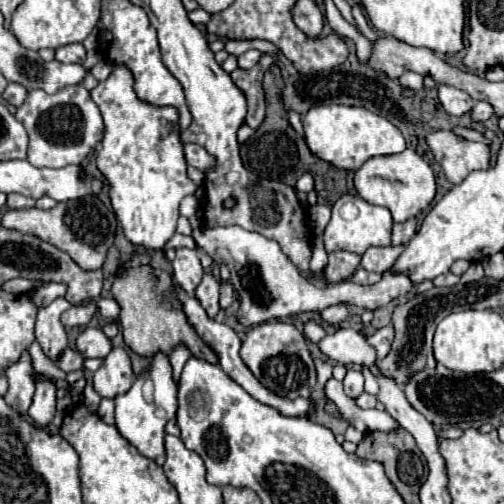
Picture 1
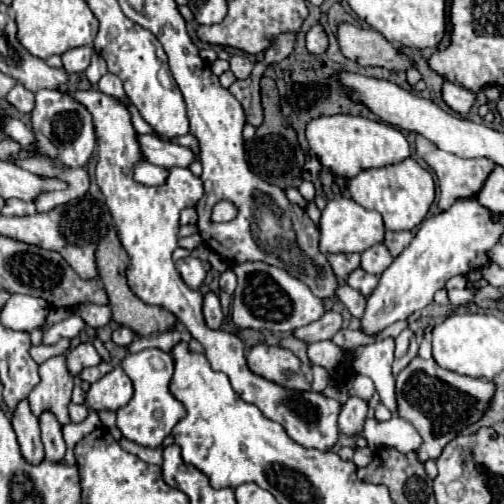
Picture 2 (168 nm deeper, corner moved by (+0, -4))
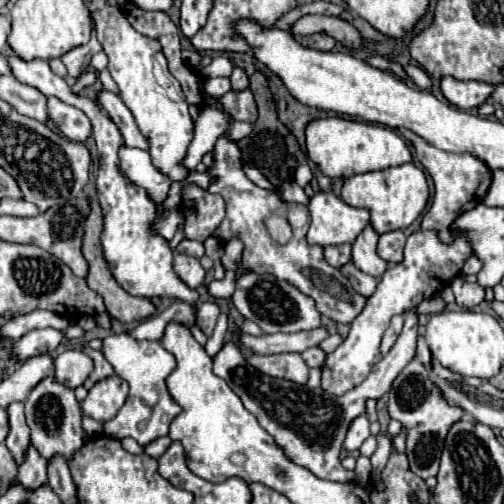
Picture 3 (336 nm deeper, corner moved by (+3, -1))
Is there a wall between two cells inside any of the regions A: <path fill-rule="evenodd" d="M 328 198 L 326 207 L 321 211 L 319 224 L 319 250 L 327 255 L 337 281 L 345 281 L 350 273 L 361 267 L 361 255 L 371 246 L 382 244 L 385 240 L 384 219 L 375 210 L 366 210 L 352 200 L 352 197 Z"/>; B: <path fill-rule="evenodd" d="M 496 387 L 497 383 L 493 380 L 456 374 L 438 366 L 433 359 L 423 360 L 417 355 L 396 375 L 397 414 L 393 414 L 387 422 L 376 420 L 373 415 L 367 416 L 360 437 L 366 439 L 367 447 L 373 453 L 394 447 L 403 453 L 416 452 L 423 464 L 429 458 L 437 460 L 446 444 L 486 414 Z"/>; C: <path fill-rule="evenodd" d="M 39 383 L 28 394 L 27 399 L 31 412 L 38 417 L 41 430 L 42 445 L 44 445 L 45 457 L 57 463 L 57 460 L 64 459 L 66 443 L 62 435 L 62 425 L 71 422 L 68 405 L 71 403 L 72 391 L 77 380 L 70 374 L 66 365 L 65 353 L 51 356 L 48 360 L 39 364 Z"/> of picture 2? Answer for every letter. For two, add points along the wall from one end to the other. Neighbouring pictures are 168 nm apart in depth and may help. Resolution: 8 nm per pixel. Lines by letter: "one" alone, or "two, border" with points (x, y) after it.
A: two, border (361, 254), (357, 252), (334, 252), (327, 255)
B: two, border (396, 415), (406, 419), (422, 438), (416, 452)
C: two, border (38, 417), (47, 408), (61, 425)

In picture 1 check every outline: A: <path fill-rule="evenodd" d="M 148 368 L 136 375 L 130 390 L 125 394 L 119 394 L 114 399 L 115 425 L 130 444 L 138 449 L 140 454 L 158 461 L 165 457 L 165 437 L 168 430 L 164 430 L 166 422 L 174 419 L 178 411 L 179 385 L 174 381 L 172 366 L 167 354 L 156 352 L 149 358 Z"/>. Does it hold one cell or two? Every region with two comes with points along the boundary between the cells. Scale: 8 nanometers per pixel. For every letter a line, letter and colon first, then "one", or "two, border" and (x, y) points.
A: one

